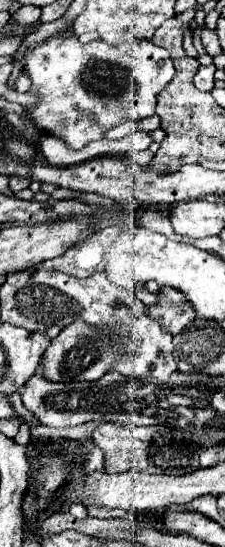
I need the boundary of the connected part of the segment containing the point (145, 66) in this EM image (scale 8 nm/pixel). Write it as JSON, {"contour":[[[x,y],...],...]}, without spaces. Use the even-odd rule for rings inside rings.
{"contour":[[[64,33],[32,47],[22,63],[32,79],[32,95],[40,97],[40,103],[28,115],[42,131],[60,137],[72,149],[104,139],[106,131],[124,121],[154,115],[156,97],[174,77],[174,65],[170,53],[150,40],[134,39],[110,47],[98,39],[82,45],[72,33]]]}

